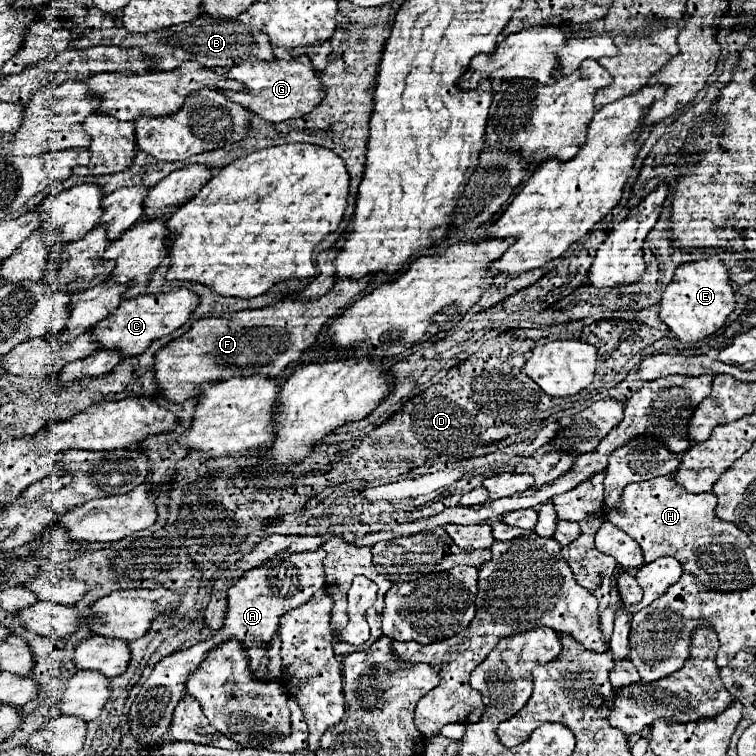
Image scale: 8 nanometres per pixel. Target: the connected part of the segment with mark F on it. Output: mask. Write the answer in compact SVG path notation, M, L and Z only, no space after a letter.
M364 277L360 281L354 279L338 279L334 287L328 291L328 295L322 295L316 301L292 301L284 299L276 305L262 307L256 311L244 311L238 315L232 315L230 319L198 319L192 323L192 327L178 339L172 339L168 345L164 345L158 355L154 357L154 377L160 395L168 403L184 403L186 399L194 397L198 393L198 387L204 383L220 383L230 377L248 377L248 375L264 375L264 377L278 377L286 365L296 361L306 347L310 347L316 341L316 335L320 333L320 327L326 325L338 309L344 309L352 297L362 293L368 287L370 277Z

